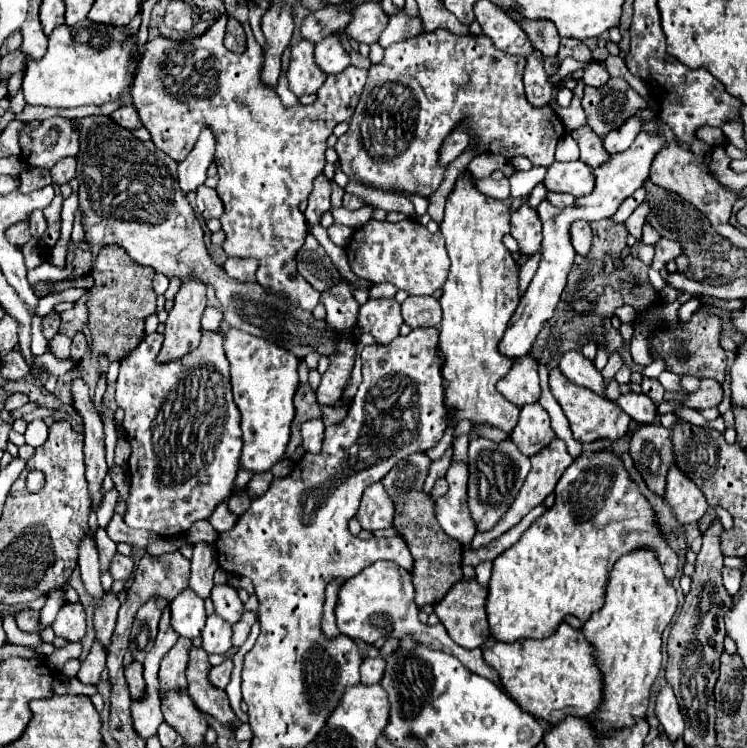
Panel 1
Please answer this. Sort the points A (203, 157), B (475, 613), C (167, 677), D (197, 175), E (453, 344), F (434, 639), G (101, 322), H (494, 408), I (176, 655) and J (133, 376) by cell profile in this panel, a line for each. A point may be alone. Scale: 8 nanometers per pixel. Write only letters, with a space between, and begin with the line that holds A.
A D
B
C I
E H
F
G
J

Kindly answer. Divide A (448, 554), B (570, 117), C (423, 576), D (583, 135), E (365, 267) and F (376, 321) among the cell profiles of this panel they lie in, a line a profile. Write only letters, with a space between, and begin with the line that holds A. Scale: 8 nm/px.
A C
B
D
E
F

